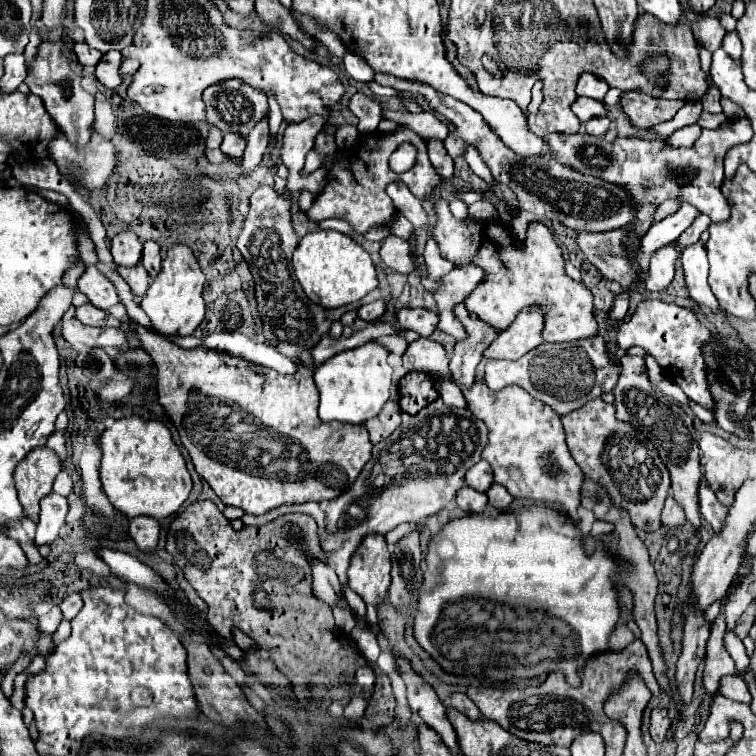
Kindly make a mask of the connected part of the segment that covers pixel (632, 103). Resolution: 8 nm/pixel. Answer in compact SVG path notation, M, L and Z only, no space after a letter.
M625 92L621 96L623 112L631 118L631 122L639 128L651 128L653 122L667 122L675 116L675 112L683 106L679 100L663 100L645 94Z

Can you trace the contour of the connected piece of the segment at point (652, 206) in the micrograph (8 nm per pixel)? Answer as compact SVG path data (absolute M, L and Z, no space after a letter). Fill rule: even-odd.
M735 118L735 120L727 120L725 124L721 124L717 130L703 130L701 136L697 138L697 142L691 148L673 148L667 144L665 138L653 138L653 140L643 140L643 138L617 138L613 142L613 146L609 142L605 142L603 138L595 138L589 134L575 134L575 136L563 136L563 134L555 134L555 136L547 136L551 150L555 154L557 160L569 164L571 168L575 168L577 172L585 174L585 176L595 176L601 178L605 182L611 182L619 188L623 188L633 206L631 212L635 214L635 218L629 224L629 234L623 238L623 244L627 244L627 248L633 248L635 252L639 252L639 242L643 238L643 234L653 226L653 214L657 210L657 206L671 198L671 200L679 200L679 202L687 202L693 204L695 208L699 208L703 214L707 214L711 218L713 224L717 222L725 222L729 220L729 208L727 208L727 200L721 194L721 184L723 184L723 156L727 154L727 150L731 146L737 146L741 142L749 142L753 136L751 132L751 122L747 118ZM635 224L639 224L637 228L643 230L643 234L639 238L633 238L633 228Z

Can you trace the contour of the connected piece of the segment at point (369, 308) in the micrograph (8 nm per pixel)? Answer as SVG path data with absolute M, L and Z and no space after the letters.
M375 300L371 304L363 304L359 310L357 310L357 316L365 322L375 322L381 318L381 314L385 312L385 302L383 300Z

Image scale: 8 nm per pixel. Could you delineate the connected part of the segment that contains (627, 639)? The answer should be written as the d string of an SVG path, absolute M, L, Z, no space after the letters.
M619 624L619 628L611 634L609 646L611 646L611 650L623 650L623 648L627 648L633 640L635 640L635 636L633 636L633 632L627 628L627 624Z

